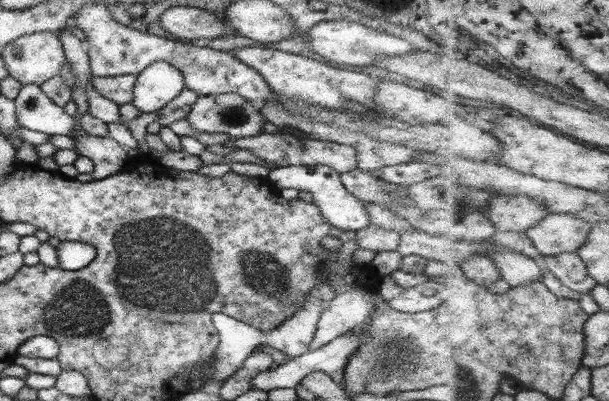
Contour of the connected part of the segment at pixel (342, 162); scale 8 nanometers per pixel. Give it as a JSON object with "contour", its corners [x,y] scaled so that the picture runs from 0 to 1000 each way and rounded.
{"contour":[[[453,327],[450,334],[437,334],[433,329],[406,339],[401,344],[386,344],[383,364],[391,374],[407,374],[411,384],[417,384],[420,394],[433,399],[437,409],[447,409],[450,416],[476,414],[476,411],[529,411],[540,414],[557,434],[575,429],[585,421],[586,394],[583,374],[563,359],[552,359],[550,354],[512,349],[506,342],[484,344],[481,337]]]}

